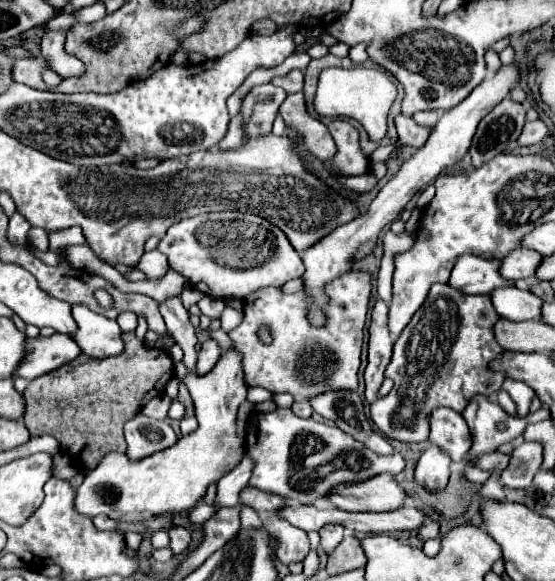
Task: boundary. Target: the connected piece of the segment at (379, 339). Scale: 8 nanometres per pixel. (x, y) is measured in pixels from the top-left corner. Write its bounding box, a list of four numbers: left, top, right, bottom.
[364,301,392,403]

